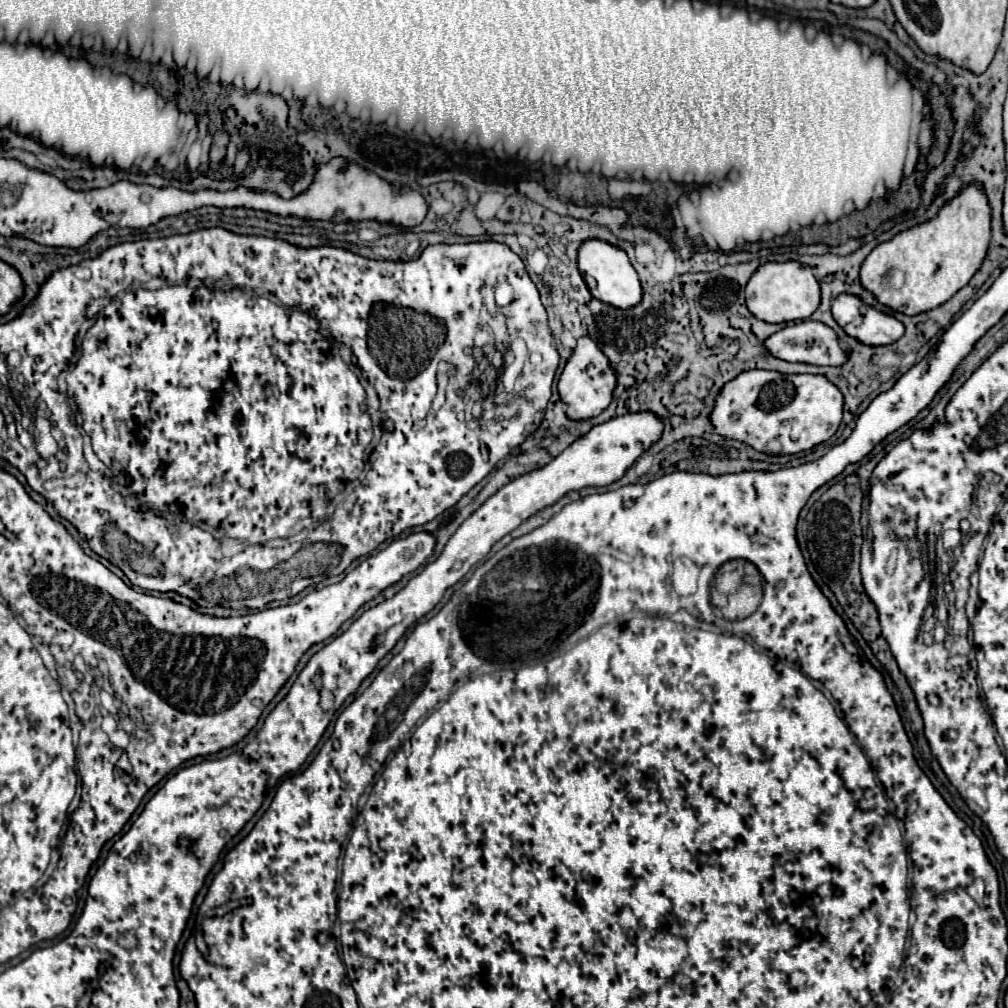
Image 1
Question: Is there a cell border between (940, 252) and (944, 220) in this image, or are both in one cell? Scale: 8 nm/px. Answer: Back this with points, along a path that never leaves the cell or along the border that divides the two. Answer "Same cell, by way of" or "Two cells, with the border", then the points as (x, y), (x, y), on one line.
Same cell, by way of (944, 236)

